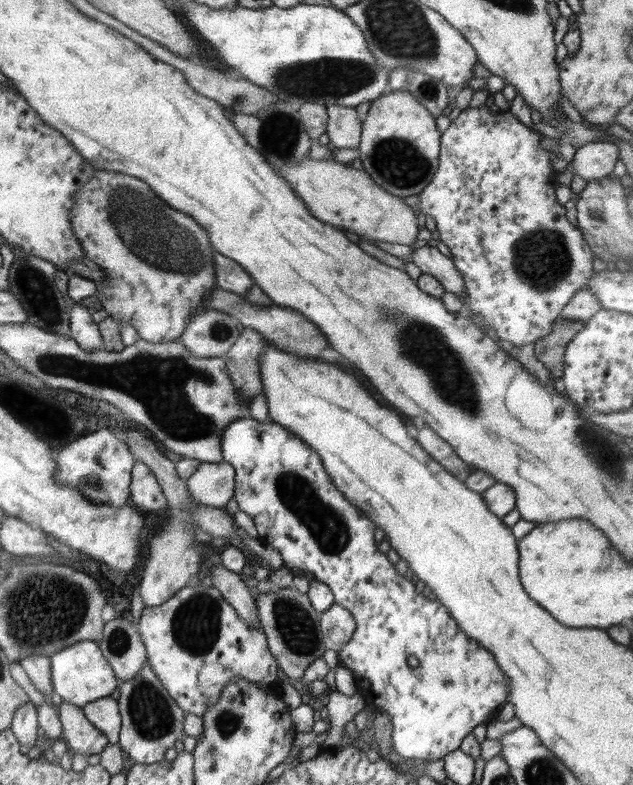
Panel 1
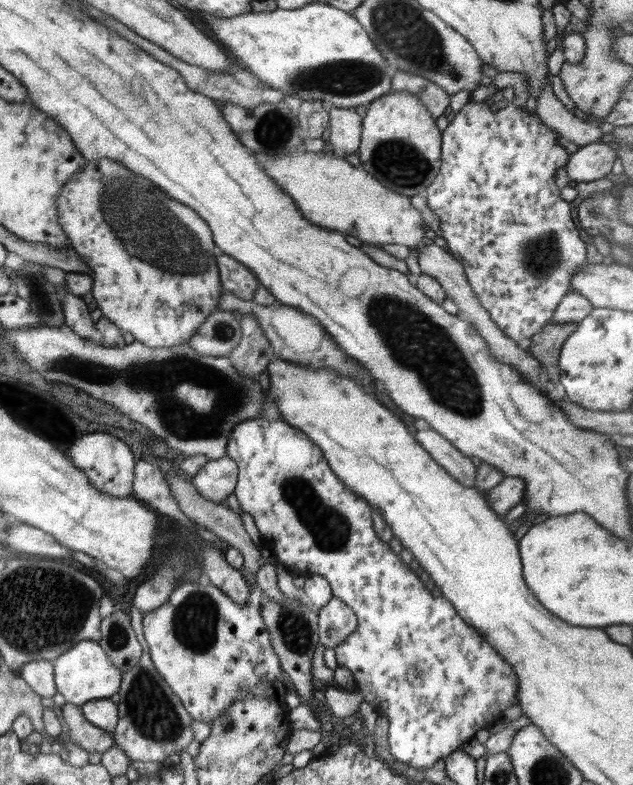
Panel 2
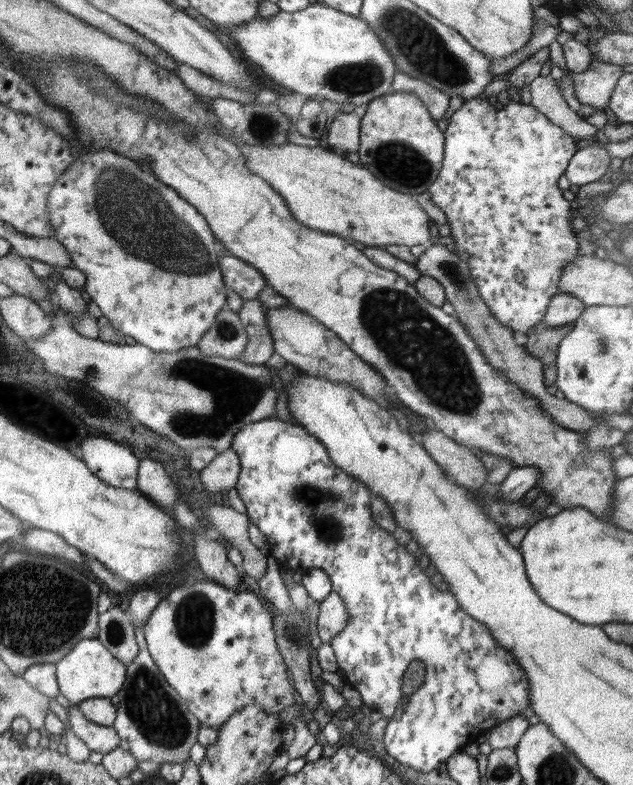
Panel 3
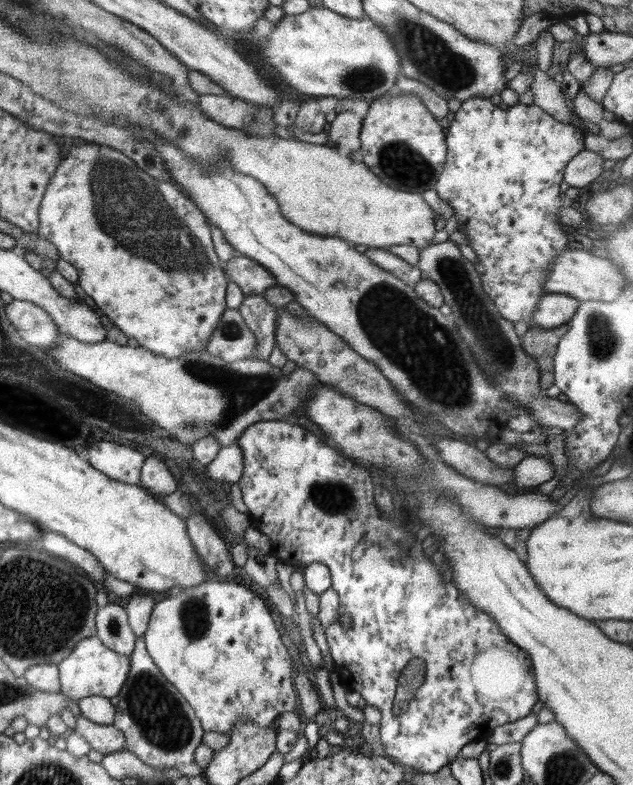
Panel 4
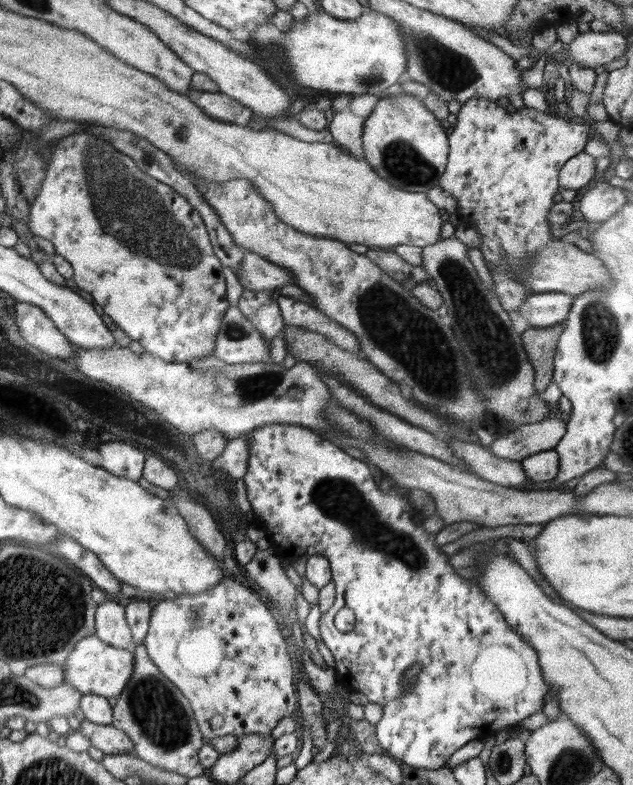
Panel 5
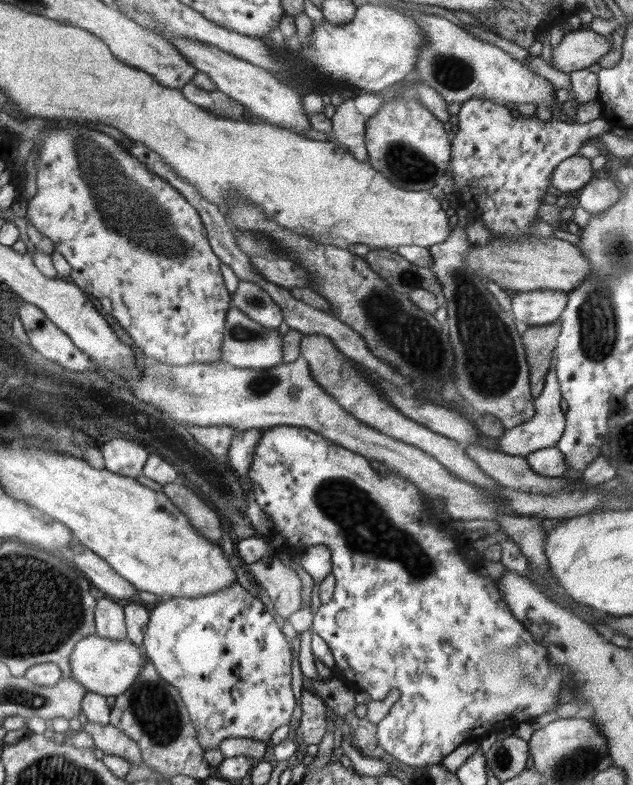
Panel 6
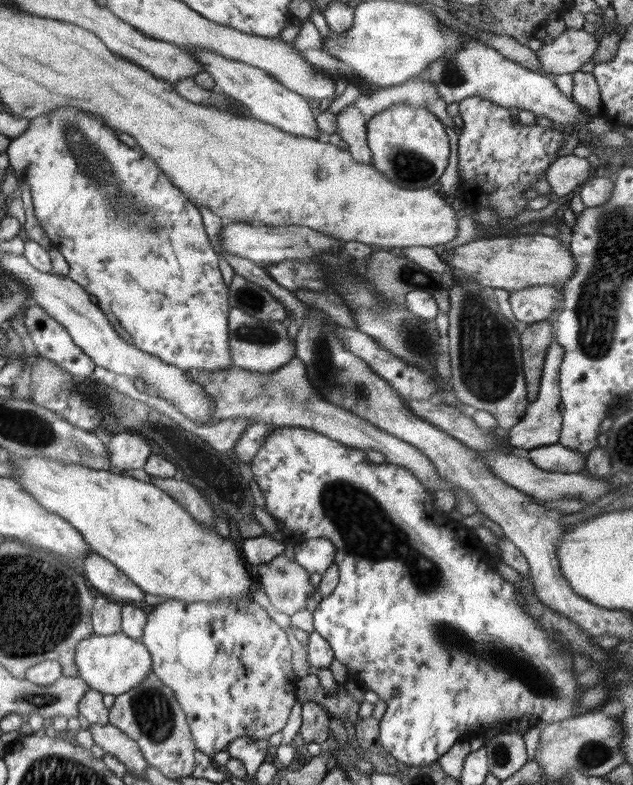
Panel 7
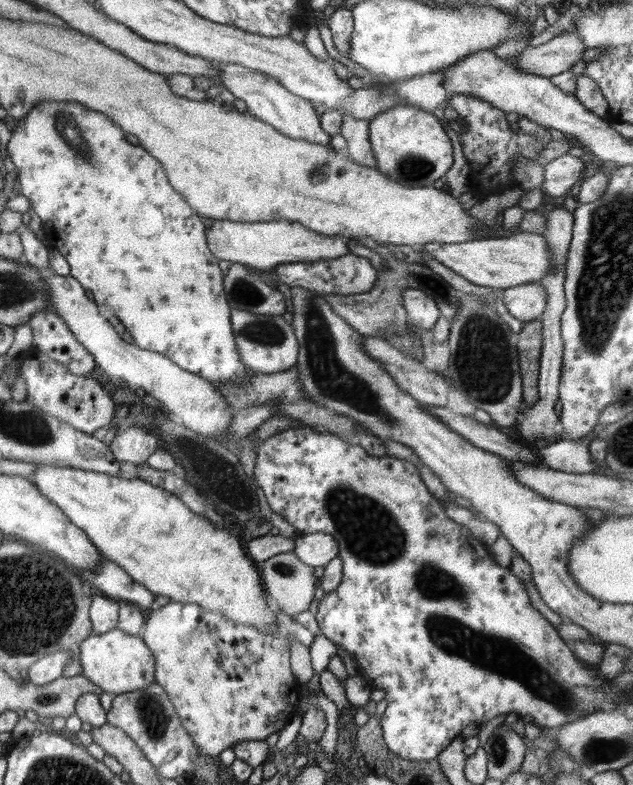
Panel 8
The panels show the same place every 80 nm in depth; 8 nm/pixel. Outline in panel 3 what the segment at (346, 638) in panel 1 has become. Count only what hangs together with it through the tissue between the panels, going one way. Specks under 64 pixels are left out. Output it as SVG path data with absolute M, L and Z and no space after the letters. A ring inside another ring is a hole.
M334 591L319 604L318 635L322 643L332 643L332 639L344 630L349 614L340 595Z

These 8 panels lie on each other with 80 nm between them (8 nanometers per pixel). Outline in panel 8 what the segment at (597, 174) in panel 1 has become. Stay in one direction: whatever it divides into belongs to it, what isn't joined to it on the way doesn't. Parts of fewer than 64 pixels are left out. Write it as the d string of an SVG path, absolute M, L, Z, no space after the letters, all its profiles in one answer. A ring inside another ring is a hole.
M567 153L548 162L543 168L542 190L551 197L558 198L558 196L564 196L570 192L572 186L580 178L582 171L592 167L582 162L580 158Z

